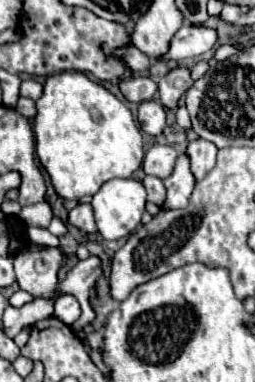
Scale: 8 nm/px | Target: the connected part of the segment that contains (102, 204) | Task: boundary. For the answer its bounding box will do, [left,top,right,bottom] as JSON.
[91,178,147,240]

